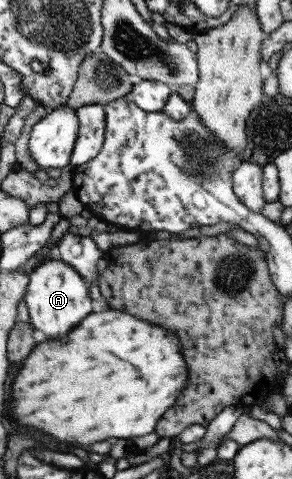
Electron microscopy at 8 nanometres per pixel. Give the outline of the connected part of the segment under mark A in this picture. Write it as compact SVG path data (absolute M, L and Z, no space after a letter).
M50 259L37 264L28 275L23 299L28 309L29 323L43 332L47 339L65 335L76 323L91 313L91 299L84 279L63 260Z

